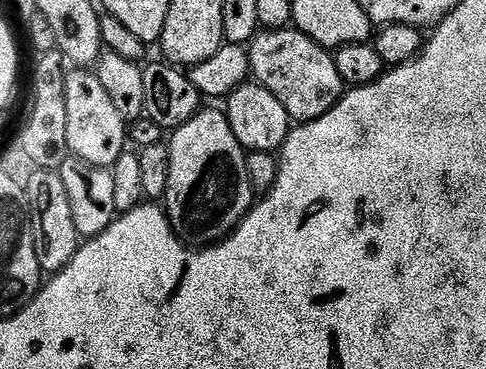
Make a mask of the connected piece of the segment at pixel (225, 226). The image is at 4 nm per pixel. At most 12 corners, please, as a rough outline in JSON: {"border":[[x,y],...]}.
{"border":[[224,110],[168,136],[163,210],[182,243],[220,243],[255,202]]}

